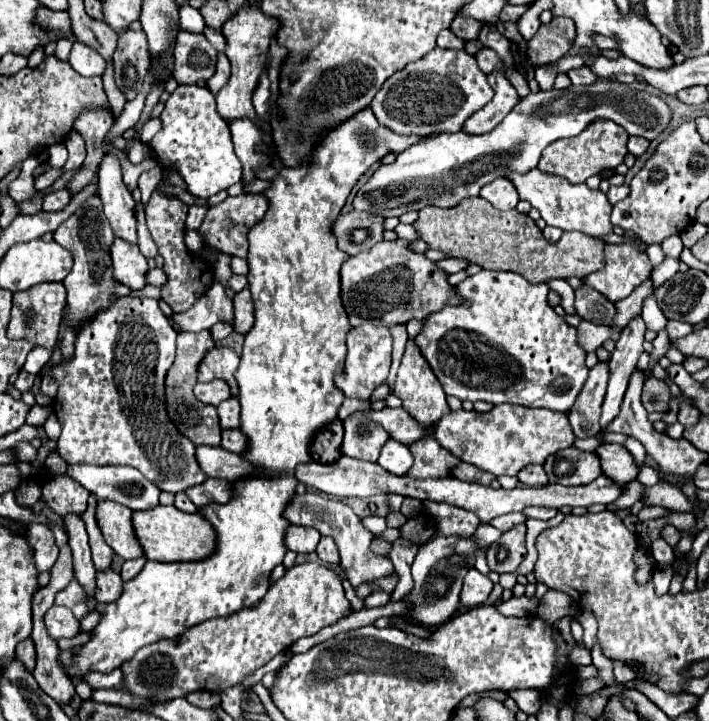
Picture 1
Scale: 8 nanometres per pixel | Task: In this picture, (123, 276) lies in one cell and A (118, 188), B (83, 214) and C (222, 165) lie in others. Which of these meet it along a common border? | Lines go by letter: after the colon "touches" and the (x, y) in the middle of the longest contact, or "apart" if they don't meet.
A: touches (125, 240)
B: touches (111, 269)
C: apart

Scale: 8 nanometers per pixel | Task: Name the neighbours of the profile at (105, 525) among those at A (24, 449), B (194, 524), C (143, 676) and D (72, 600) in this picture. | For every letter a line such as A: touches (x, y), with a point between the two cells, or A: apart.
A: apart
B: touches (135, 535)
C: apart
D: apart

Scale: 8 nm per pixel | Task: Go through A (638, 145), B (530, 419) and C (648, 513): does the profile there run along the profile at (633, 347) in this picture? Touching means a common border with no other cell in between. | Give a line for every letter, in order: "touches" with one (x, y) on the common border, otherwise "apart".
A: apart
B: apart
C: apart

